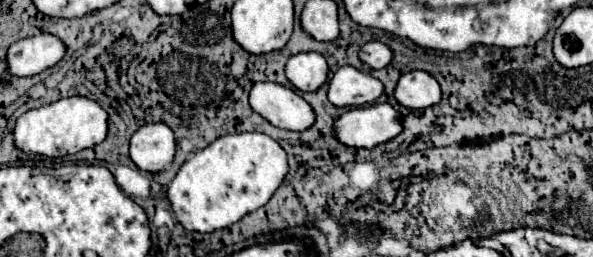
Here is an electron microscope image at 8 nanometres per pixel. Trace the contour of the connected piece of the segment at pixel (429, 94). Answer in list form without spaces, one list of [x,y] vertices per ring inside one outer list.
[[[426,71],[404,73],[396,85],[396,99],[400,105],[410,109],[432,107],[440,101],[442,89],[440,83]]]

